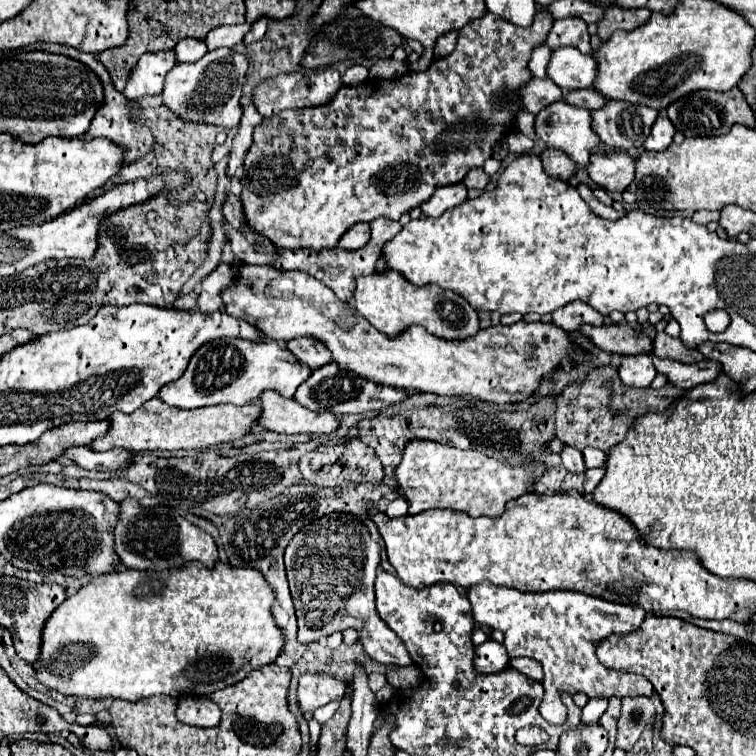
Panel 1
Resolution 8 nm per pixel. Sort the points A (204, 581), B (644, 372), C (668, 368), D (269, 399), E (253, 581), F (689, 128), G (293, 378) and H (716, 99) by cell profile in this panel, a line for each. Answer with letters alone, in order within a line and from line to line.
A E
B
C
D
F H
G

